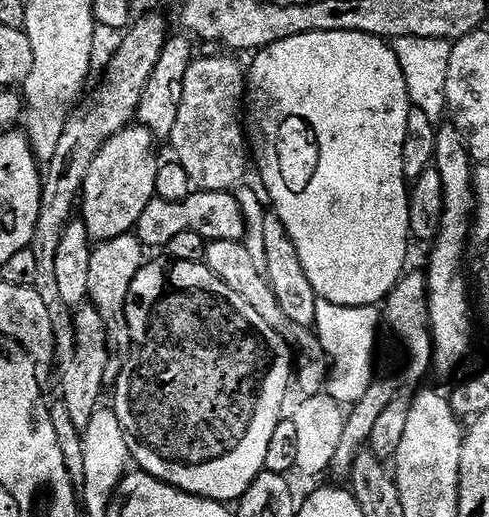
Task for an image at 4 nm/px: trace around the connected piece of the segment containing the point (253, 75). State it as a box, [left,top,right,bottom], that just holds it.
[245,31,412,308]

